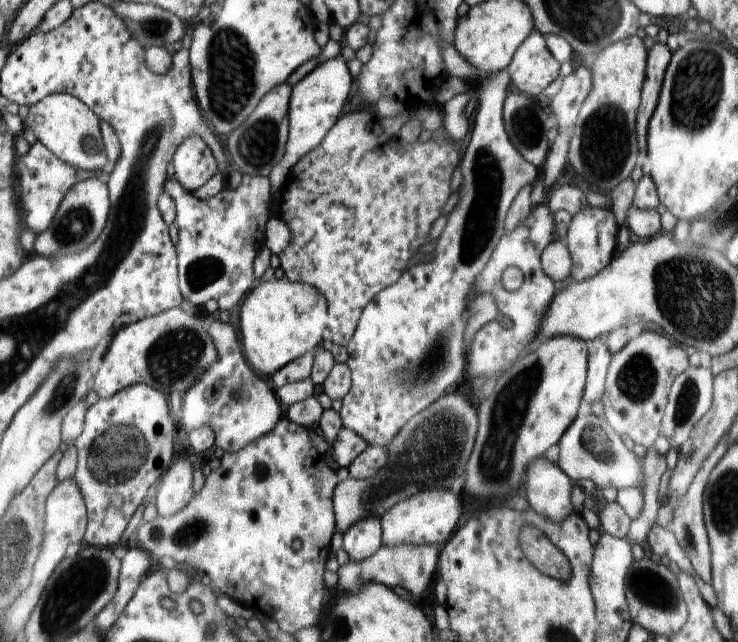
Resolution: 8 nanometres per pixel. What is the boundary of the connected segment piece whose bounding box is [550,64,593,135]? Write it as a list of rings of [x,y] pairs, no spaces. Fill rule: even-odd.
[[[581,65],[562,79],[559,92],[550,98],[550,108],[558,123],[557,132],[571,135],[577,123],[580,106],[593,90],[592,69]]]

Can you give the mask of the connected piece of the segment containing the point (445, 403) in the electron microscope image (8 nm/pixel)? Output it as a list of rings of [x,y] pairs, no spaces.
[[[464,388],[464,396],[452,394],[454,390],[451,390],[413,416],[387,444],[386,464],[372,478],[348,476],[338,483],[334,491],[334,508],[340,534],[343,535],[352,524],[366,518],[380,521],[384,512],[394,508],[394,504],[408,500],[416,492],[439,488],[452,490],[454,482],[460,482],[462,476],[466,482],[466,462],[476,436],[476,408],[468,402],[466,390]]]

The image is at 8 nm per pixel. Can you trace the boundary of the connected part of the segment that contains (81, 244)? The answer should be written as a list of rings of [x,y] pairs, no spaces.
[[[90,178],[78,182],[66,196],[65,203],[54,218],[50,230],[36,238],[34,253],[44,258],[60,258],[88,250],[94,242],[98,242],[102,232],[106,230],[112,211],[113,201],[107,179]]]

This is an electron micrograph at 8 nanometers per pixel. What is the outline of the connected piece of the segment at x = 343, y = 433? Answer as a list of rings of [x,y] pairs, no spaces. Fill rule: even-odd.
[[[342,427],[338,436],[332,441],[331,455],[333,464],[337,467],[348,468],[354,459],[369,447],[368,442],[358,433],[349,428]]]

